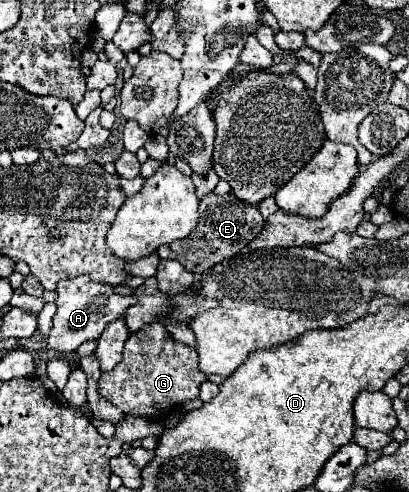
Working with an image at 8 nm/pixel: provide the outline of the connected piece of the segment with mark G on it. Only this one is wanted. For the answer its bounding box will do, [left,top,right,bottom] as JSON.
[100,324,206,418]

